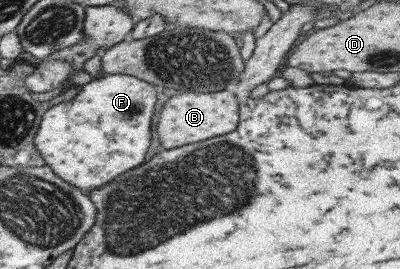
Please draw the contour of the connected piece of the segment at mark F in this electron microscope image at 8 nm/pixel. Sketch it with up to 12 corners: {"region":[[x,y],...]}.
{"region":[[94,77],[34,149],[89,193],[144,161],[156,89]]}

